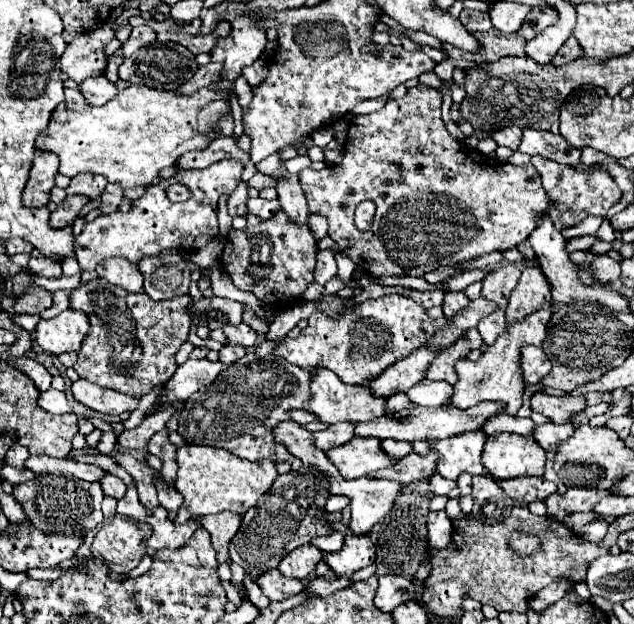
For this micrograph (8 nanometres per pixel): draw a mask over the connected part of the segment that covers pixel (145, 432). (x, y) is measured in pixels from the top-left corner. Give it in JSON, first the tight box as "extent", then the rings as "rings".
{"extent":[116,403,182,449],"rings":[[[176,403],[170,411],[158,411],[158,415],[150,415],[150,419],[144,419],[138,427],[130,429],[130,431],[124,431],[118,435],[116,439],[116,445],[118,449],[144,449],[150,441],[150,437],[154,433],[158,433],[162,427],[166,427],[168,419],[176,413],[176,409],[180,409],[182,405]]]}

